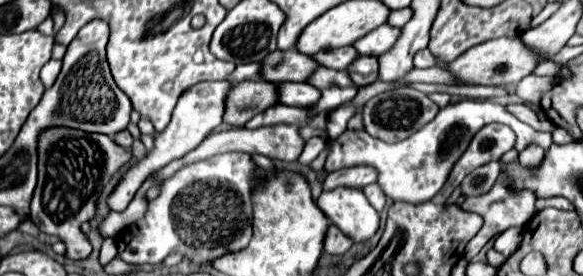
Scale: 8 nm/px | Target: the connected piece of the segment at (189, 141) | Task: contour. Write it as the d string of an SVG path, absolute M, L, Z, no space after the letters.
M223 80L223 82L199 82L199 84L191 86L187 92L183 92L183 96L179 98L179 102L173 110L173 118L171 118L169 126L161 134L157 134L157 138L155 138L155 150L151 150L145 160L141 160L135 168L131 168L123 176L123 180L117 184L117 188L113 190L113 194L107 200L109 208L115 212L123 212L127 208L127 204L131 202L131 198L135 196L137 188L143 184L143 180L147 176L151 176L151 172L155 172L155 168L161 168L163 164L197 148L197 144L223 122L225 98L227 98L229 90L231 90L231 82Z

